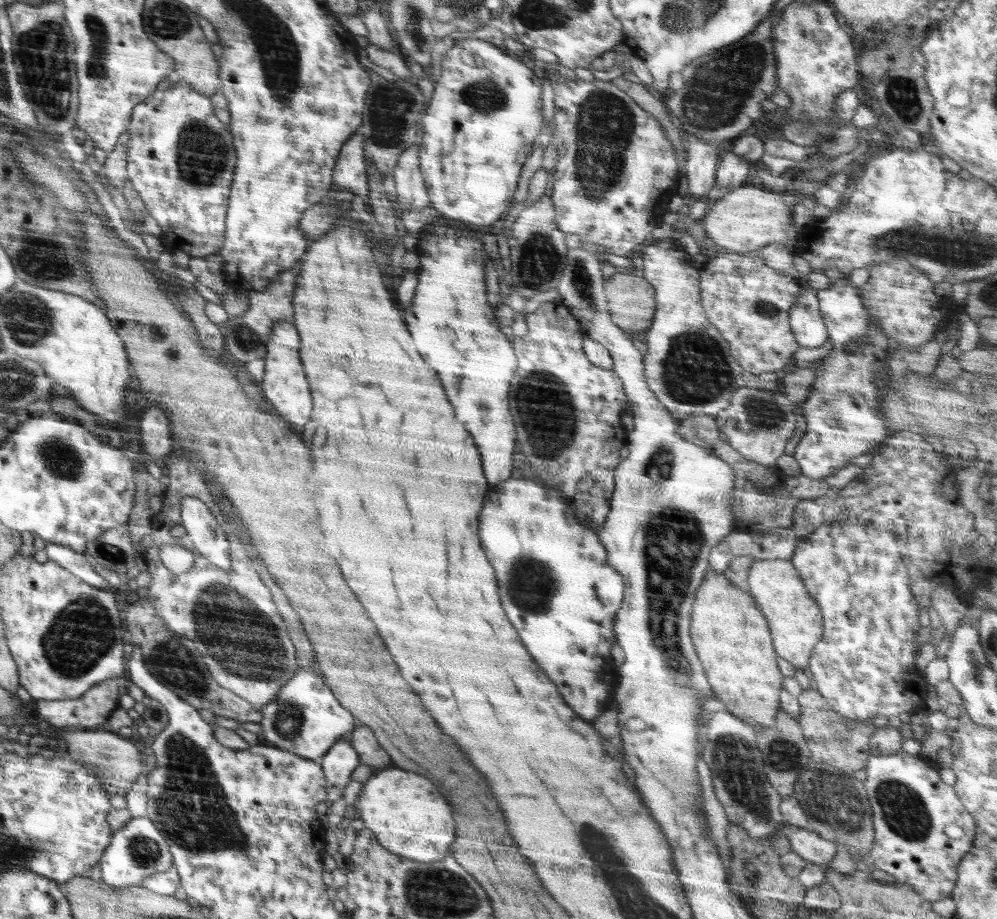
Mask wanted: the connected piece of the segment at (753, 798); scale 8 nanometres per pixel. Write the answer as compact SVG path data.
M714 712L708 726L702 730L701 740L701 757L711 770L716 799L723 806L728 821L746 829L752 839L776 835L785 822L780 812L782 797L766 777L753 725L728 712Z

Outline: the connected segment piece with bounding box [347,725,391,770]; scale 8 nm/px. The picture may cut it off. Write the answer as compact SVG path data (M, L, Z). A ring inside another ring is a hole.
M358 725L347 738L354 750L358 752L360 764L366 764L373 770L390 766L390 755L380 746L372 729L366 725Z

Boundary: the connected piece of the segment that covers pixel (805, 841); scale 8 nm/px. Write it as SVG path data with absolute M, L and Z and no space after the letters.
M798 827L789 838L791 851L796 852L807 863L815 863L829 868L829 862L836 854L836 844L822 838L808 827Z

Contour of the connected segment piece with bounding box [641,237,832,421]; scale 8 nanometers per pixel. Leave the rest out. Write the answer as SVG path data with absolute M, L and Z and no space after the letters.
M667 237L658 240L656 244L648 245L645 252L641 254L643 257L643 277L648 283L654 287L656 312L650 326L646 330L648 351L643 355L644 358L644 376L648 388L654 392L656 400L662 404L668 414L676 421L688 416L698 416L705 418L714 418L720 410L728 408L731 398L738 388L760 388L760 390L775 392L780 389L778 378L784 378L789 371L794 369L805 368L808 363L825 357L832 349L832 342L827 339L822 346L816 348L800 347L791 357L791 362L786 368L780 371L766 372L760 375L753 375L745 371L738 364L738 361L732 357L728 342L720 334L720 331L714 327L706 317L706 311L702 307L702 299L700 299L700 285L698 278L700 276L699 268L694 261L691 260L688 253L684 250L676 239Z

